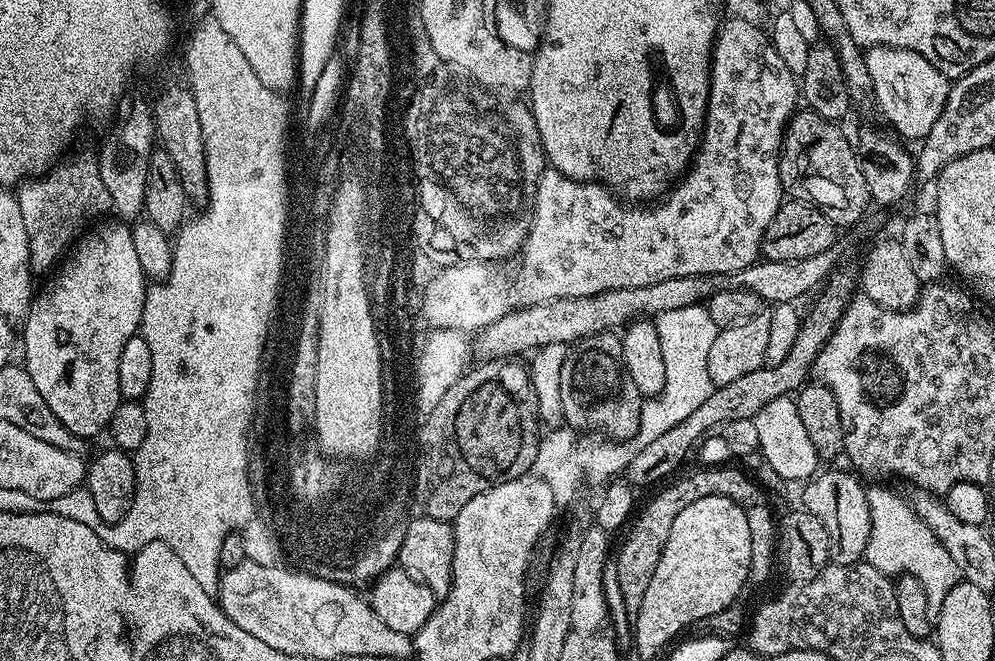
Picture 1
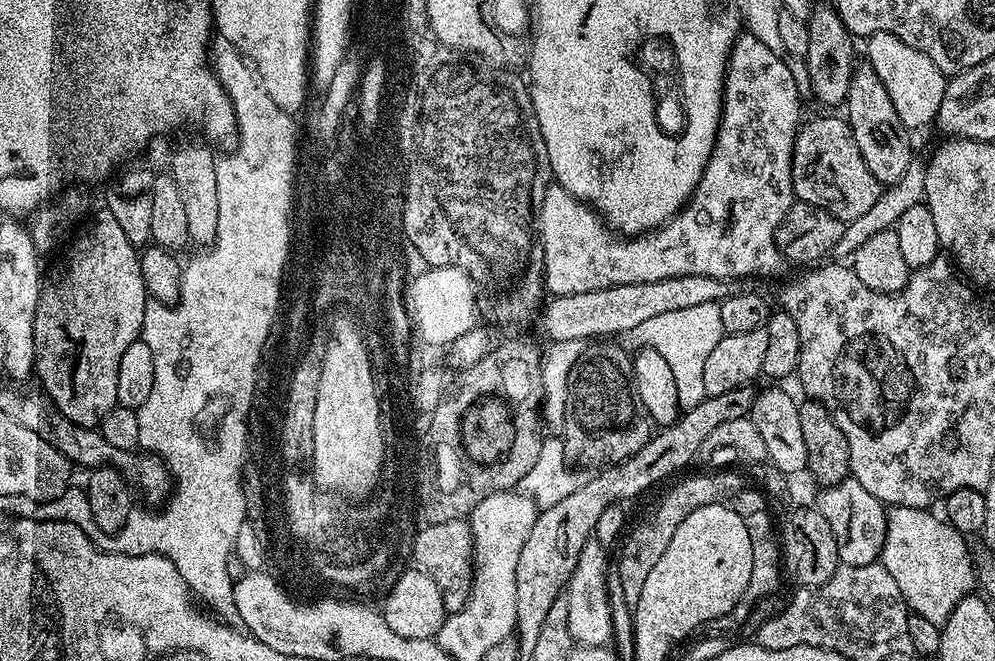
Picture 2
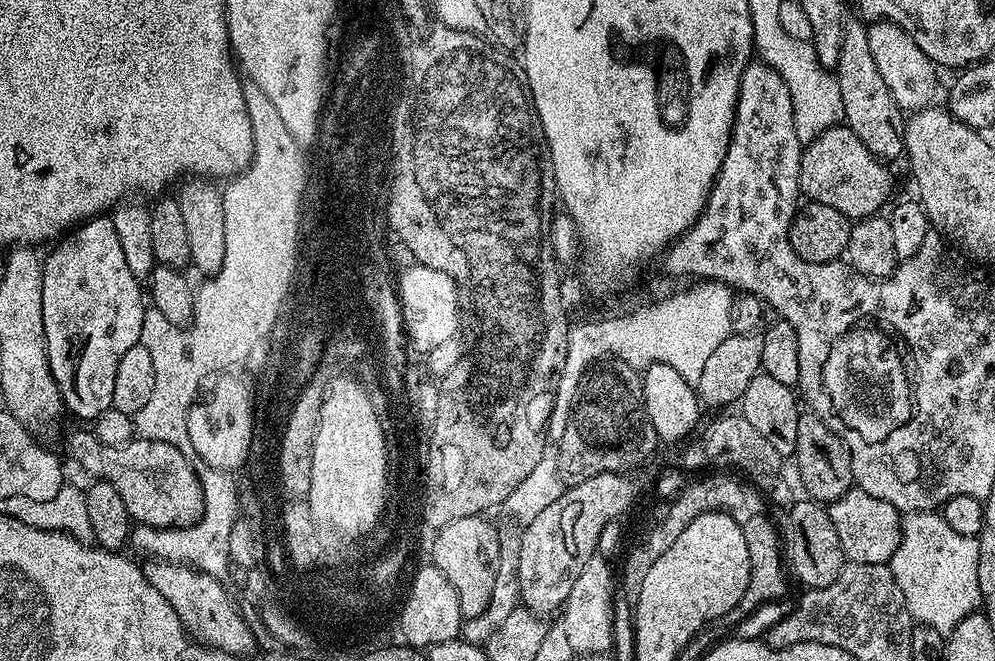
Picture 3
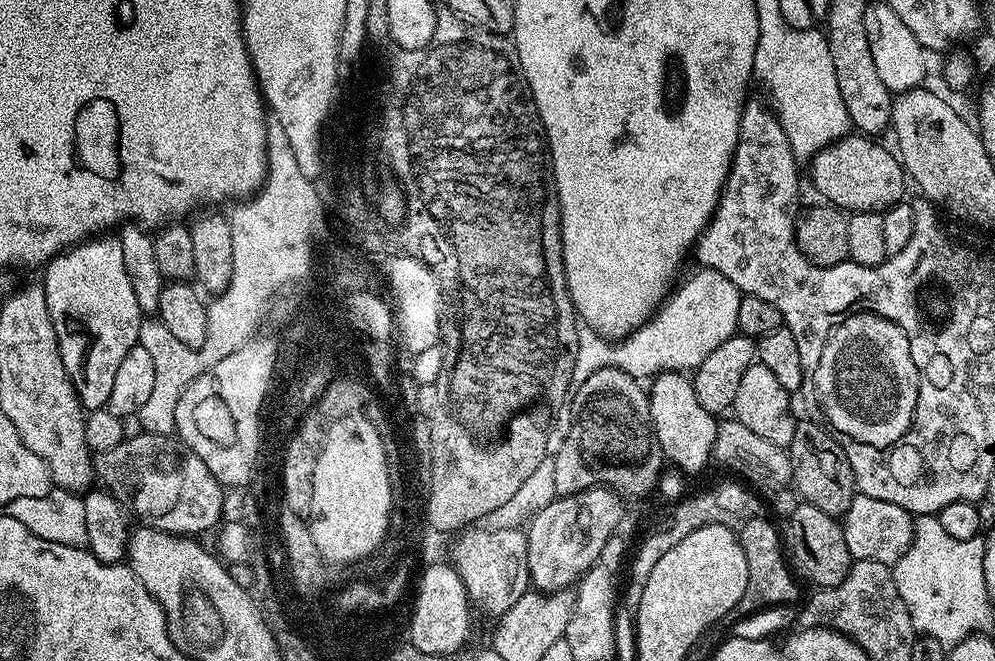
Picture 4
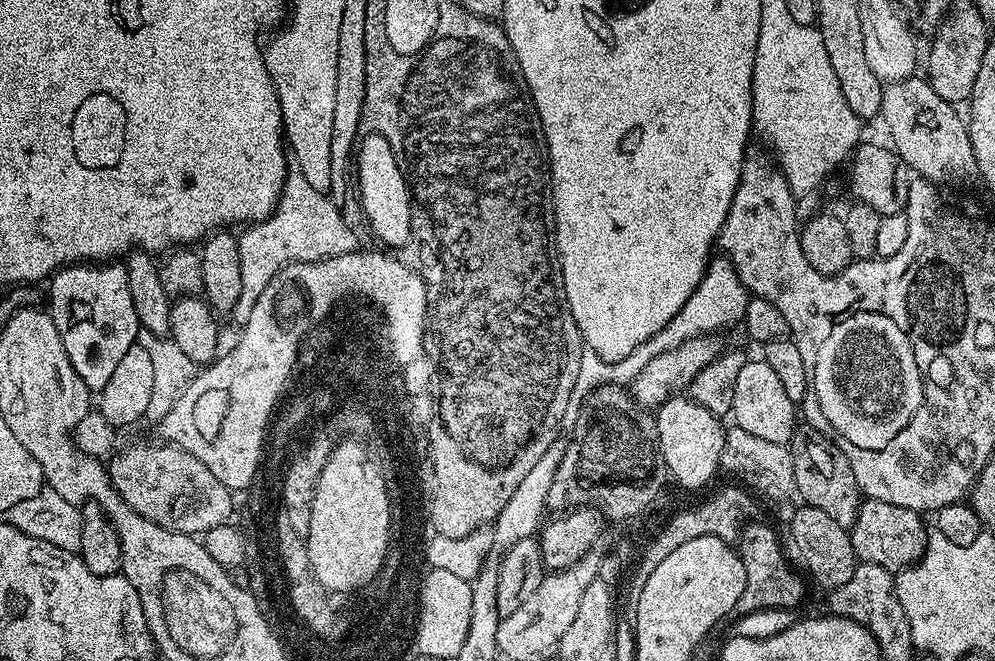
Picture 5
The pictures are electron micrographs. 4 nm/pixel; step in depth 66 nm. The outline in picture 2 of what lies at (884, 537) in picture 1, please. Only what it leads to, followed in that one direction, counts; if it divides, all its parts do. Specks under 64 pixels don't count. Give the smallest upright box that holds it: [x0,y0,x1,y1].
[879,505,977,625]

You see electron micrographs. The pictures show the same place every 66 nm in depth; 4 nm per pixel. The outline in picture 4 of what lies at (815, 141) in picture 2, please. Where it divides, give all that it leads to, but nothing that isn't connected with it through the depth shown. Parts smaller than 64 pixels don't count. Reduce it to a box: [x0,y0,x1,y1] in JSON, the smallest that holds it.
[812,134,906,213]

